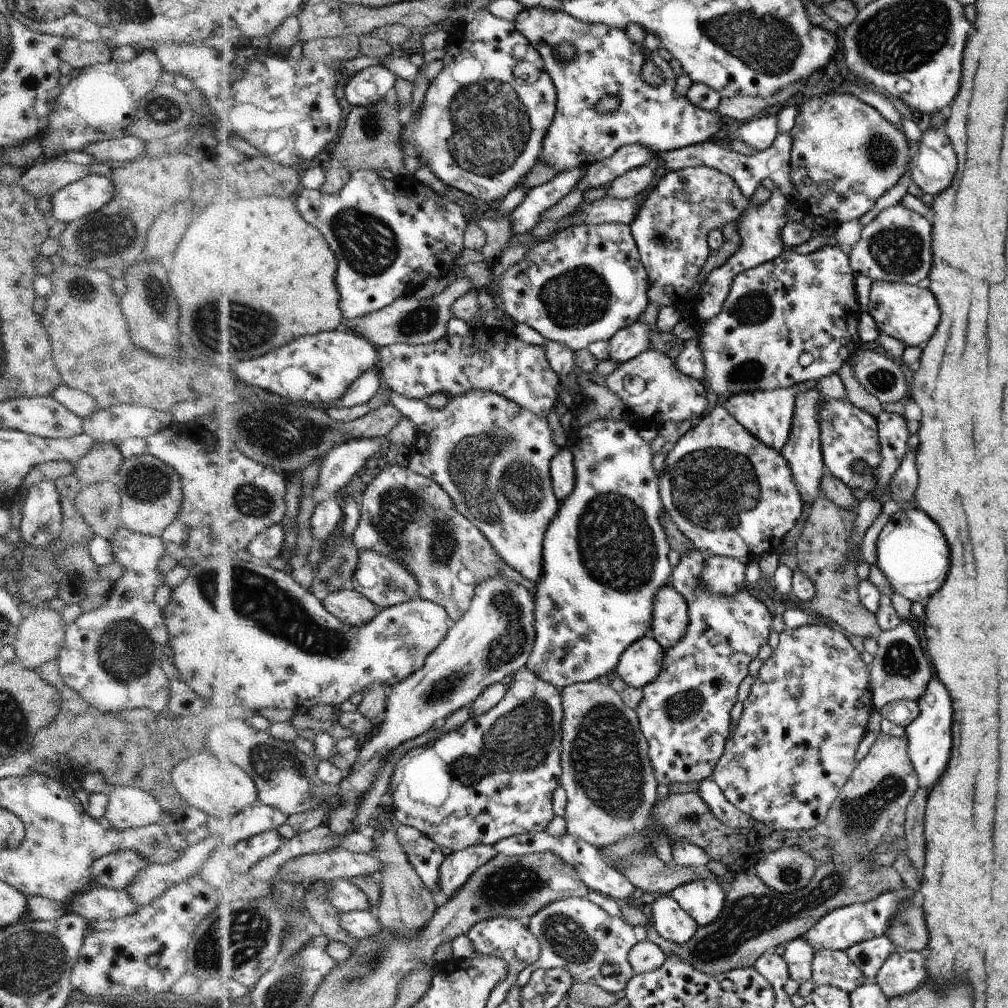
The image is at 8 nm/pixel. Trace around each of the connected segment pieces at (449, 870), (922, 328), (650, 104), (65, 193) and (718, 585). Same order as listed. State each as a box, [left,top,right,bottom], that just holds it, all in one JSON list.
[[440,845,498,900],[868,281,940,346],[514,6,723,174],[50,173,113,224],[703,556,748,594]]

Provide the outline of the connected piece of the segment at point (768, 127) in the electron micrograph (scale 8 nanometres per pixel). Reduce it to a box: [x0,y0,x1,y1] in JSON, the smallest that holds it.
[736,113,779,152]

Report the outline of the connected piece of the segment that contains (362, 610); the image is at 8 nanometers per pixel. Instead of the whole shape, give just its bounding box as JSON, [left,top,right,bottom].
[324,587,382,626]

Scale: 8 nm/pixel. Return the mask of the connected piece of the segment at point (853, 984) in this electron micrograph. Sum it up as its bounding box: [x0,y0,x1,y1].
[812,948,868,993]

